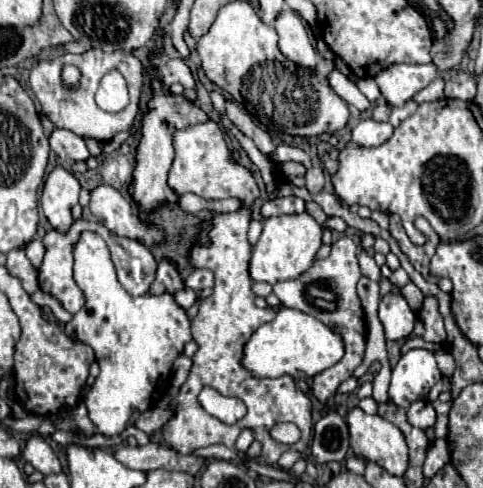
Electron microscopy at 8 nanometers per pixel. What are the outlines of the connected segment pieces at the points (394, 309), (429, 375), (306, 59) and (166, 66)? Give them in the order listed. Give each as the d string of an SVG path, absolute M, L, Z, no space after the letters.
M385 294L379 304L379 320L385 328L387 340L403 340L413 330L415 314L403 296Z
M415 348L403 354L393 368L389 396L401 408L409 408L411 402L427 398L427 392L441 380L435 356L429 350Z
M285 8L279 12L279 16L273 20L273 26L279 34L279 50L303 66L317 66L317 52L309 42L307 30L303 26L303 18L291 10Z
M171 58L167 62L163 62L159 66L159 74L161 74L161 82L165 84L165 88L169 88L171 84L179 82L185 88L195 88L195 80L193 74L189 70L189 66L183 62L183 58Z

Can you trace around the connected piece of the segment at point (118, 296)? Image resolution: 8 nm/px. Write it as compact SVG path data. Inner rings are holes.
M83 232L73 248L73 278L85 294L83 308L65 324L65 334L93 348L101 372L87 390L85 406L91 422L105 436L123 432L133 410L145 412L167 390L171 366L191 340L189 318L171 294L131 296L117 280L105 240L95 232Z

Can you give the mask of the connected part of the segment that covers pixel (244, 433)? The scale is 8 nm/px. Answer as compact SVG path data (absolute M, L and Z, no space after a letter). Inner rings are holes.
M245 428L245 430L241 430L241 434L239 434L239 438L237 438L235 448L237 448L239 452L247 452L247 448L251 446L251 442L253 442L253 440L255 440L253 432L251 432L249 428Z

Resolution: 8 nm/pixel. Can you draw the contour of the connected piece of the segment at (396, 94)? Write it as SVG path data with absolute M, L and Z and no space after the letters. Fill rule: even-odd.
M393 64L381 70L373 80L377 82L387 104L403 106L437 76L439 74L433 64Z

